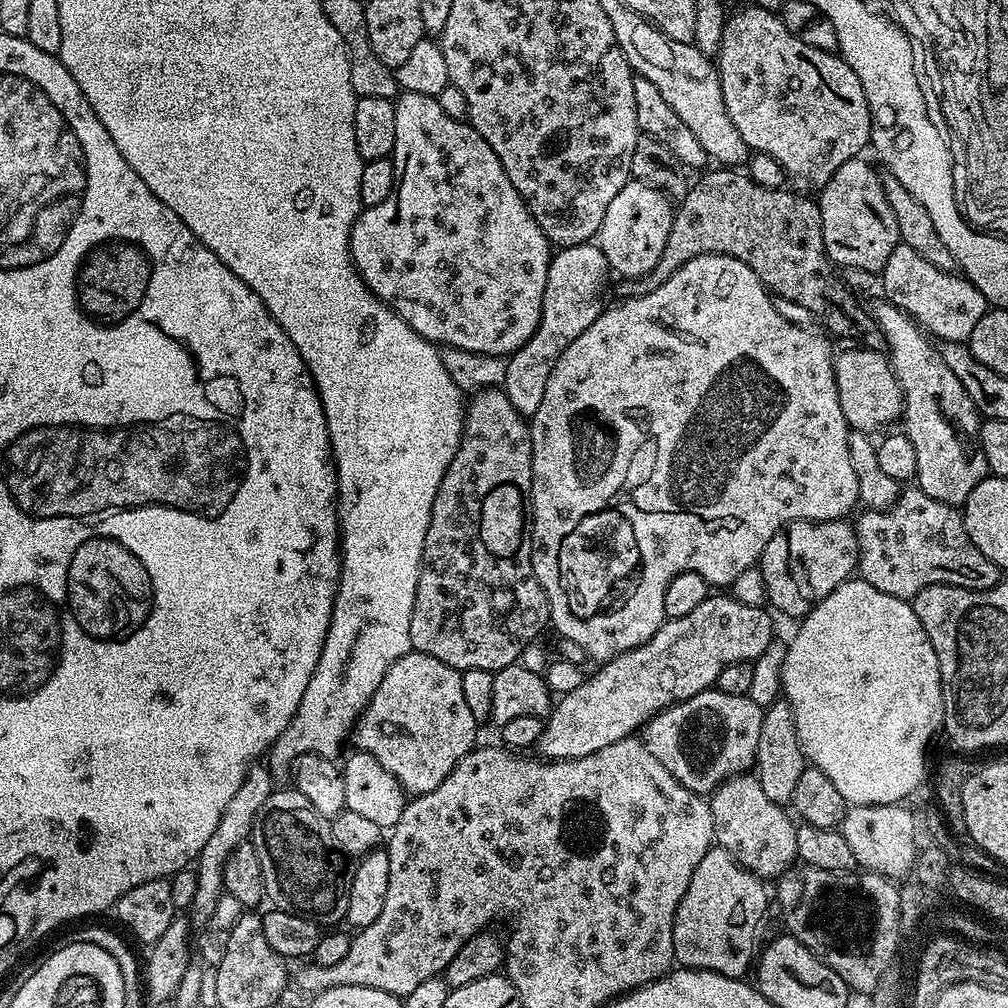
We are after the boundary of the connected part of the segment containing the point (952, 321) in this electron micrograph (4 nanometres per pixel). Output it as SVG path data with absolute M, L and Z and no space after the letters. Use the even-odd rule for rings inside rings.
M897 244L894 254L886 258L882 279L883 295L888 303L908 313L929 337L940 342L958 344L968 341L974 326L978 326L978 318L982 318L990 307L986 297L963 275L938 270L938 266L926 262L922 254L910 250L905 244Z

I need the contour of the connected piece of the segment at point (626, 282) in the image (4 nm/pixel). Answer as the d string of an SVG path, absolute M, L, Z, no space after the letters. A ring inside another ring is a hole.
M728 166L715 170L705 171L705 176L697 184L693 183L679 201L680 208L678 204L658 266L645 276L621 279L616 288L617 297L650 294L650 290L662 286L690 258L705 254L729 256L746 262L769 293L813 312L833 337L845 336L848 342L883 349L884 335L871 311L863 308L859 298L832 273L834 265L824 252L819 203L787 187L758 186L743 171Z

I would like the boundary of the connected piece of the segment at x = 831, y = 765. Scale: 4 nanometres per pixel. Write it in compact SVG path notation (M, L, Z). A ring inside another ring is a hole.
M849 578L839 584L826 598L822 598L807 616L799 621L800 629L796 637L789 639L788 653L781 668L781 684L783 699L788 701L794 714L796 733L800 739L800 748L811 767L822 770L830 782L838 789L838 794L849 805L854 804L898 804L907 801L907 796L924 780L924 755L928 752L928 743L941 731L944 722L944 699L942 698L942 682L938 654L934 654L934 646L922 626L918 622L918 614L914 614L911 603L899 600L890 594L882 594L882 590L874 590L870 582L859 578Z

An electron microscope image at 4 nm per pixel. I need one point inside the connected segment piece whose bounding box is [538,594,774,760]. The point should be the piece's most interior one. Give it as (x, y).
(685, 656)

